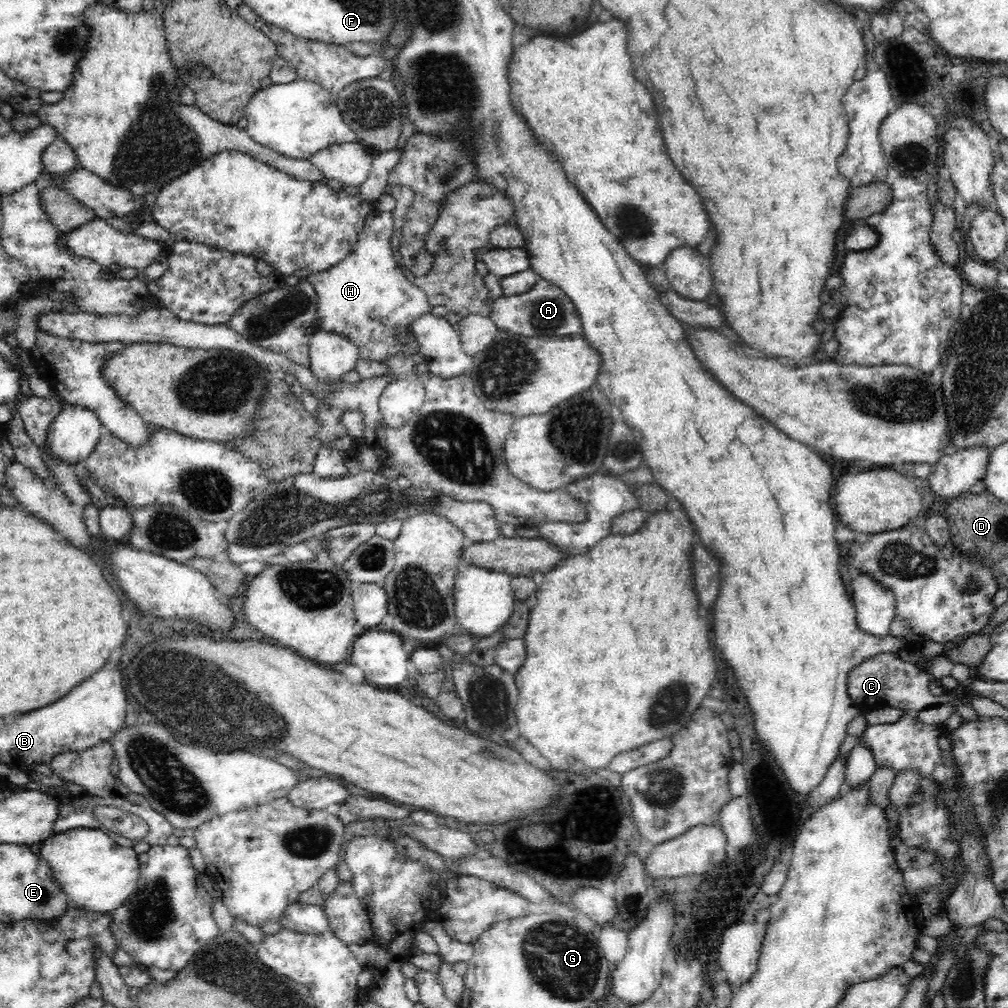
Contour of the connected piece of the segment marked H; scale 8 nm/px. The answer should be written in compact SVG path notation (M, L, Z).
M376 208L366 217L362 232L354 250L346 255L342 262L324 270L310 274L304 280L311 282L318 296L317 318L319 327L326 333L347 337L359 348L359 356L364 361L378 361L384 363L390 356L418 357L420 345L410 331L411 326L421 314L430 313L432 306L427 295L412 281L407 279L405 271L393 258L391 236L395 231L395 222L391 212L382 212Z

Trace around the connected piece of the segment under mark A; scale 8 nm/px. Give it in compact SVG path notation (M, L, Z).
M539 278L534 287L525 294L502 296L493 299L494 306L491 307L490 317L498 330L506 330L511 334L555 336L566 334L583 335L584 328L581 315L577 313L577 307L566 295L566 292L548 279Z

